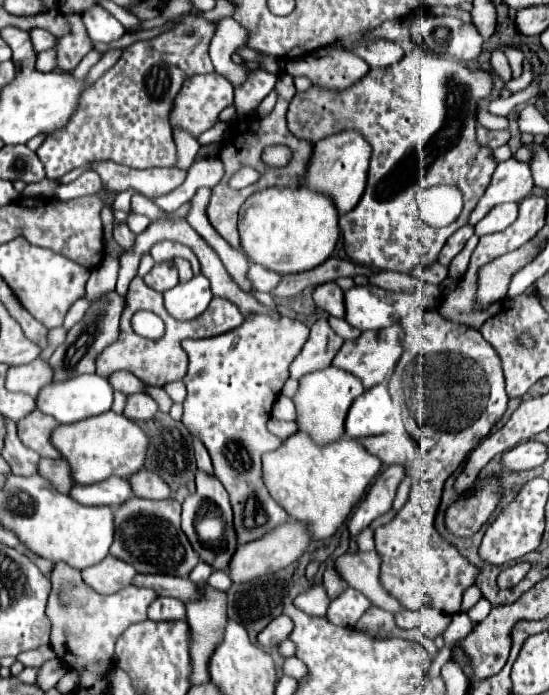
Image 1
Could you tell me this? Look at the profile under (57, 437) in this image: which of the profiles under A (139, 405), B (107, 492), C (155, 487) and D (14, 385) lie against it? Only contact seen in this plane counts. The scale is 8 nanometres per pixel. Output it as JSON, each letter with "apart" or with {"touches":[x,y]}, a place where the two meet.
{"A":{"touches":[128,417]},"B":{"touches":[101,481]},"C":{"touches":[134,472]},"D":"apart"}

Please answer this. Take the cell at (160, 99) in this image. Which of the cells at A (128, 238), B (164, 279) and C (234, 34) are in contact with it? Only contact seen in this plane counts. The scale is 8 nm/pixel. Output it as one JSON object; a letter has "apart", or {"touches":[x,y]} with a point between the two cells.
{"A":"apart","B":"apart","C":{"touches":[209,47]}}

